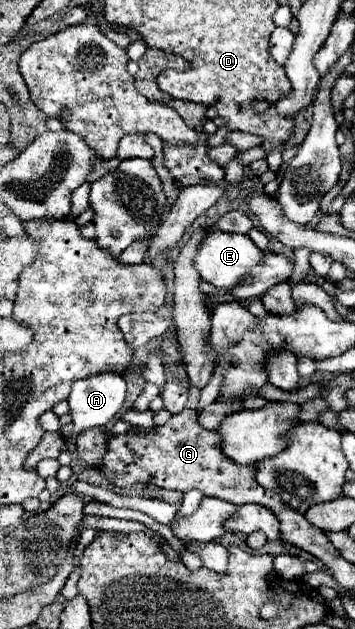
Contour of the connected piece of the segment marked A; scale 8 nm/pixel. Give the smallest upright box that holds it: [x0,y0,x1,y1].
[68,372,126,430]

